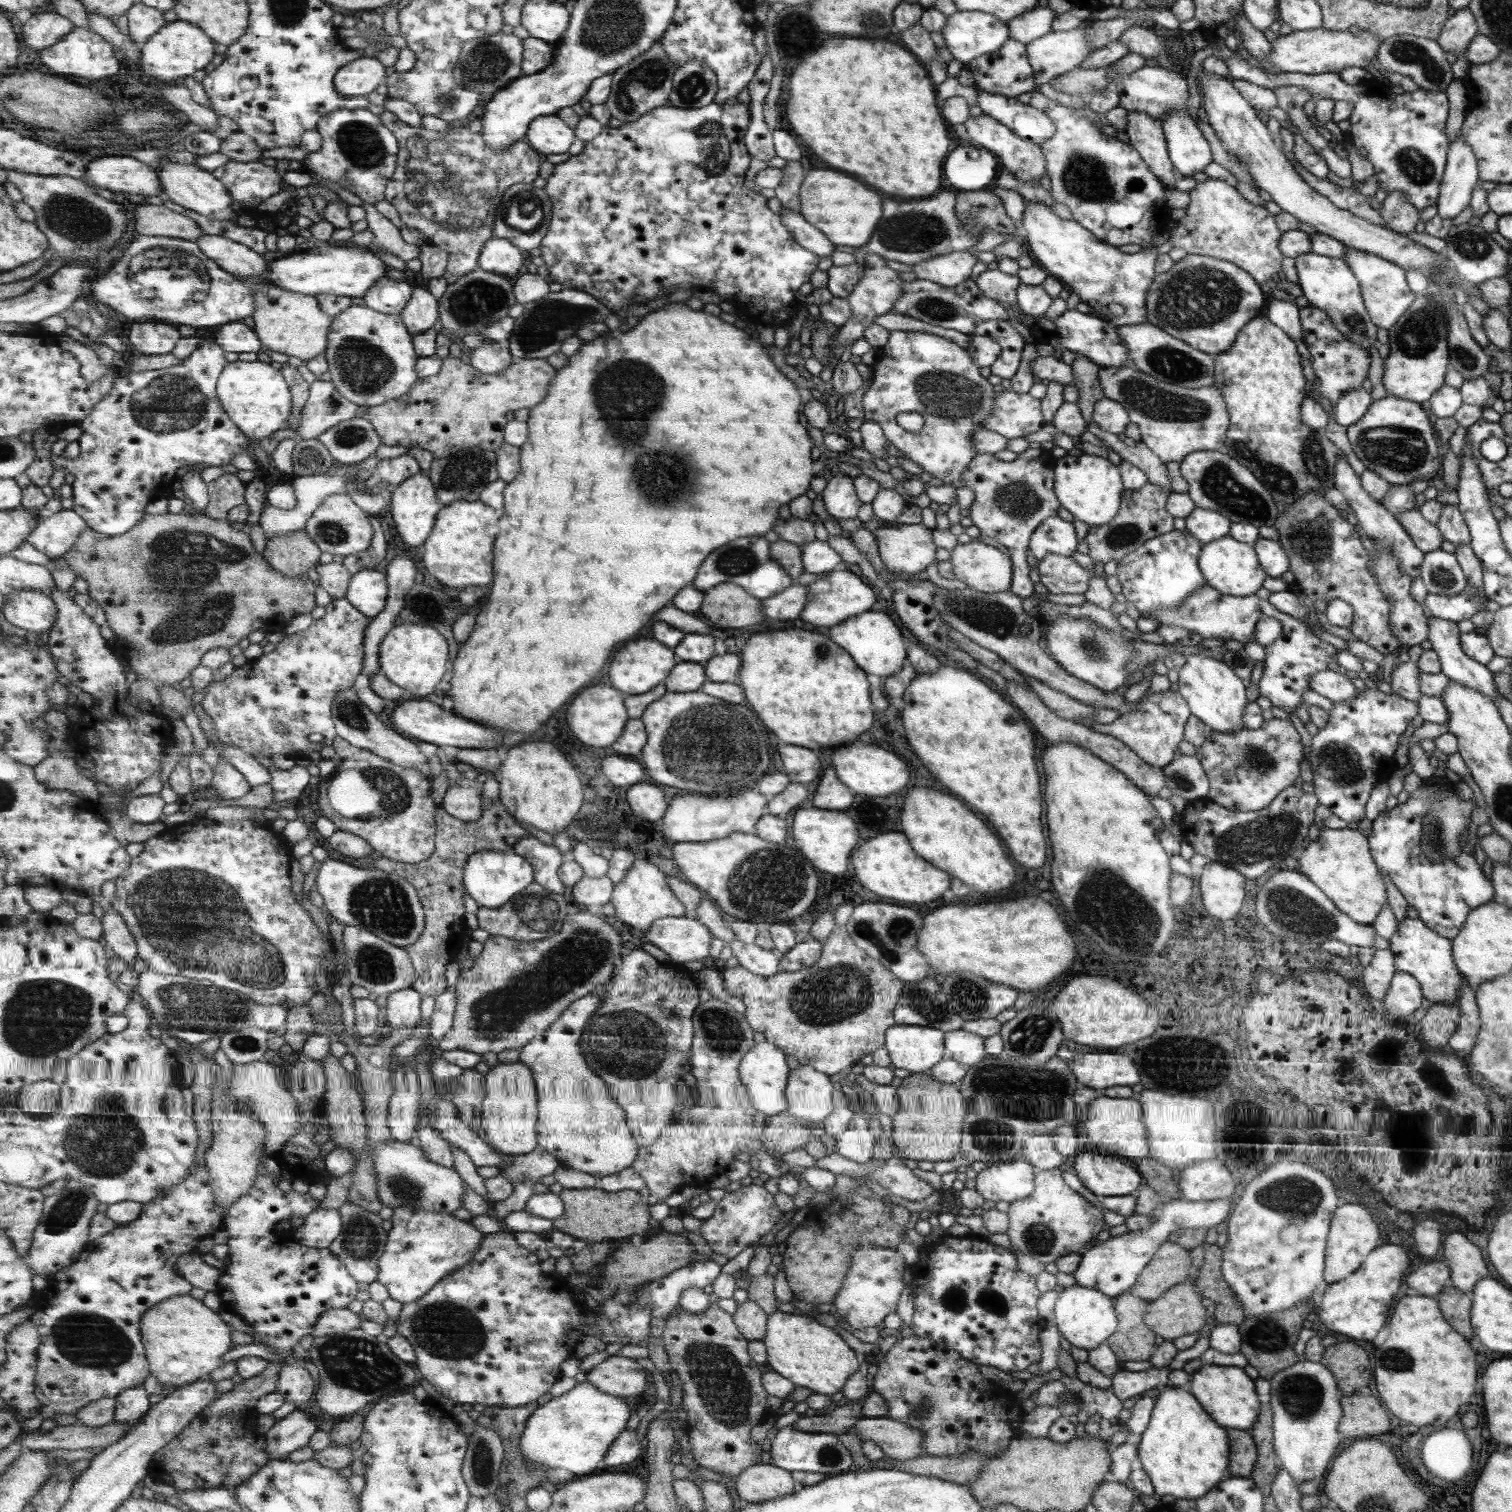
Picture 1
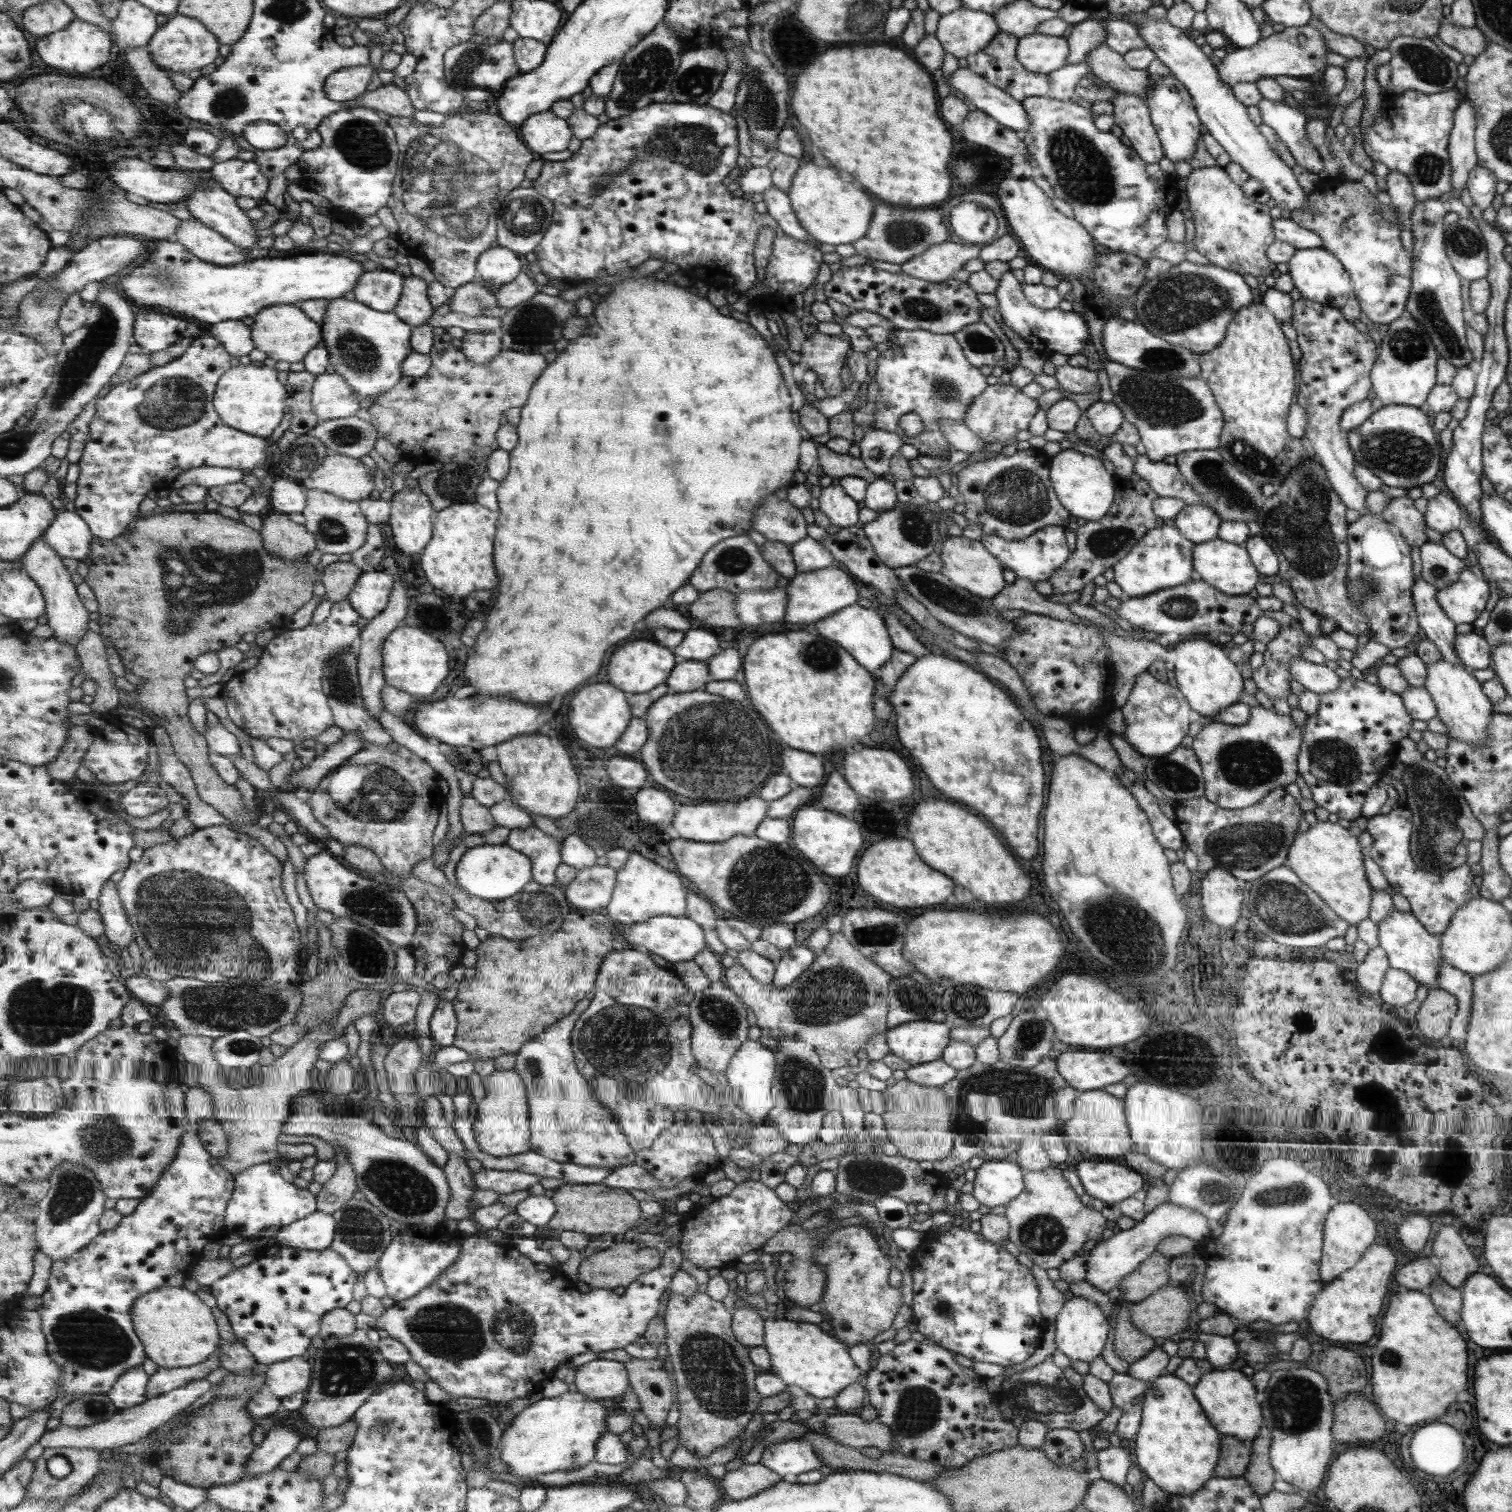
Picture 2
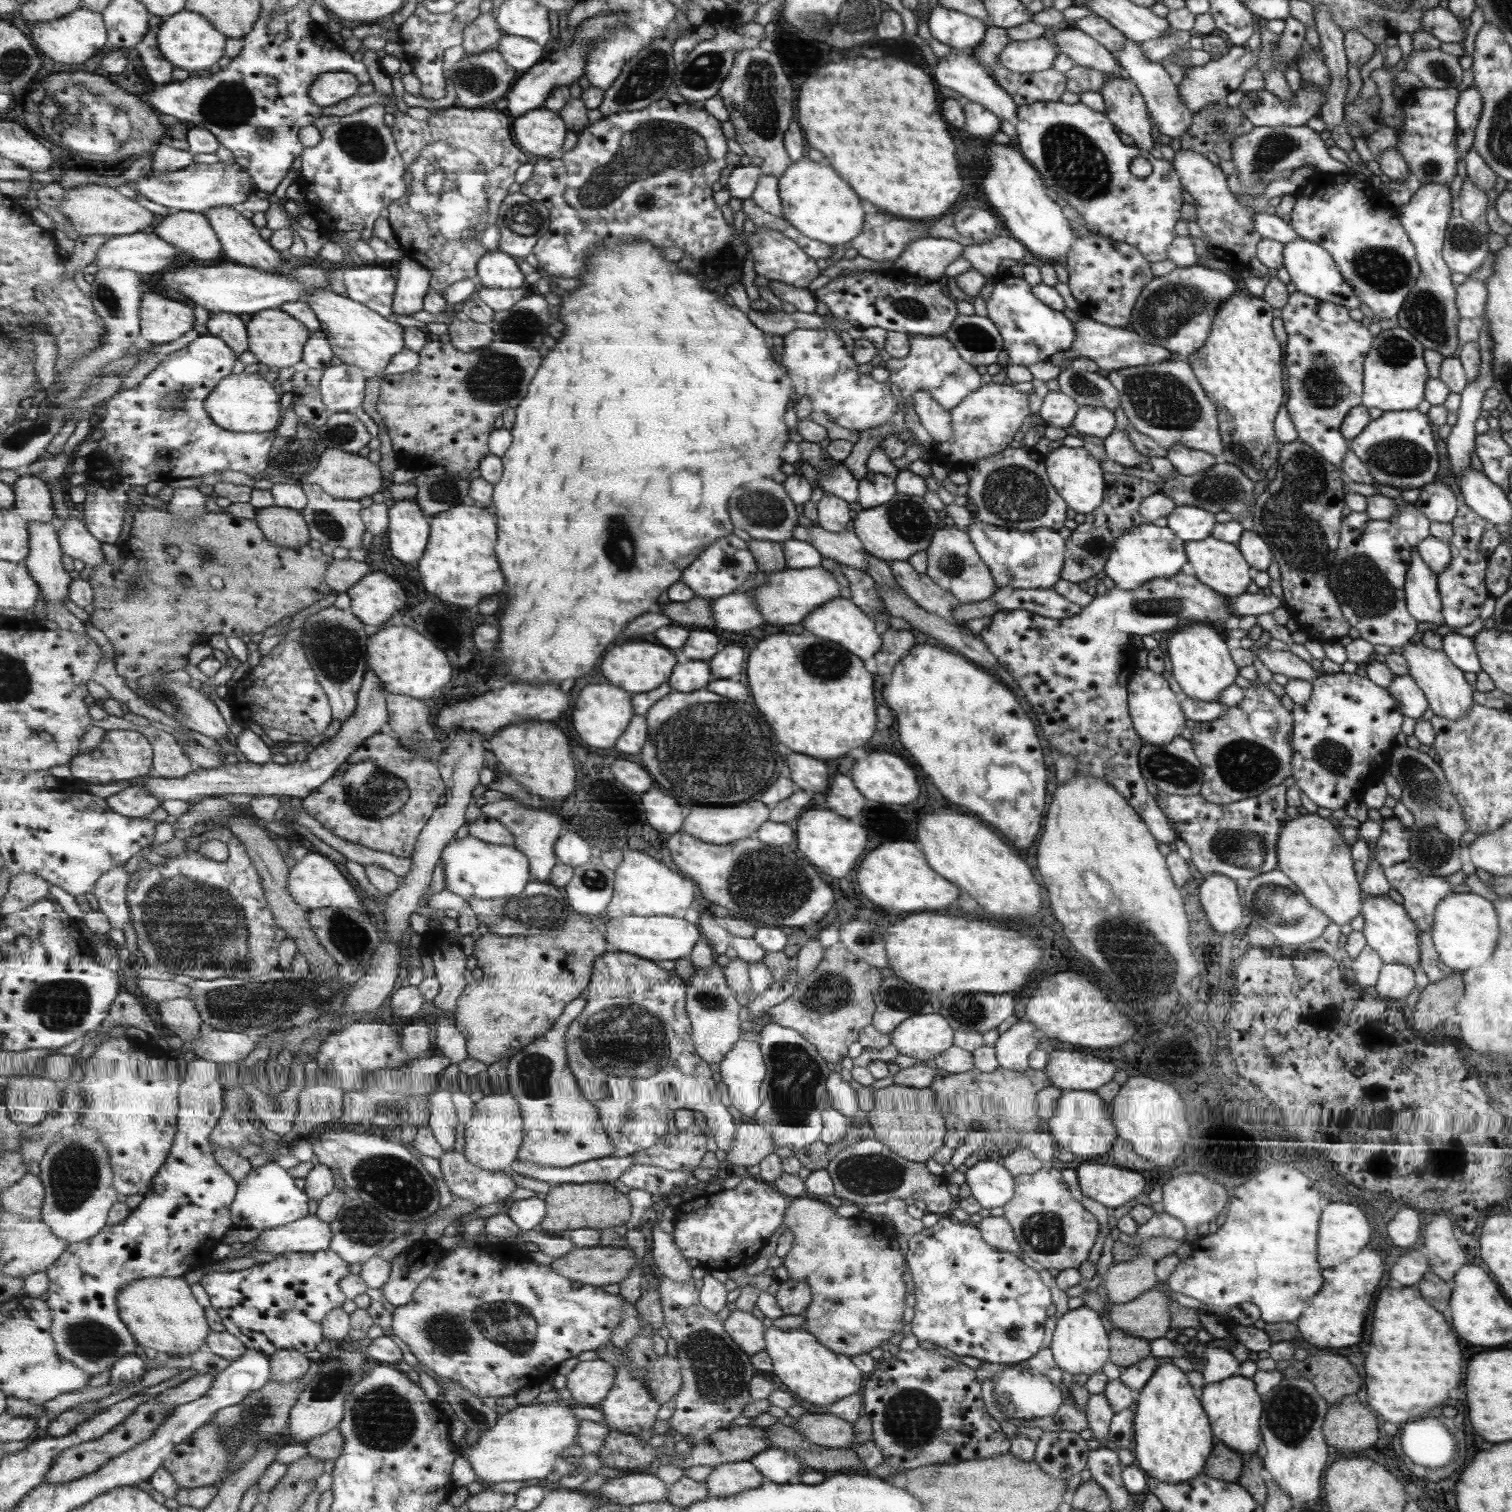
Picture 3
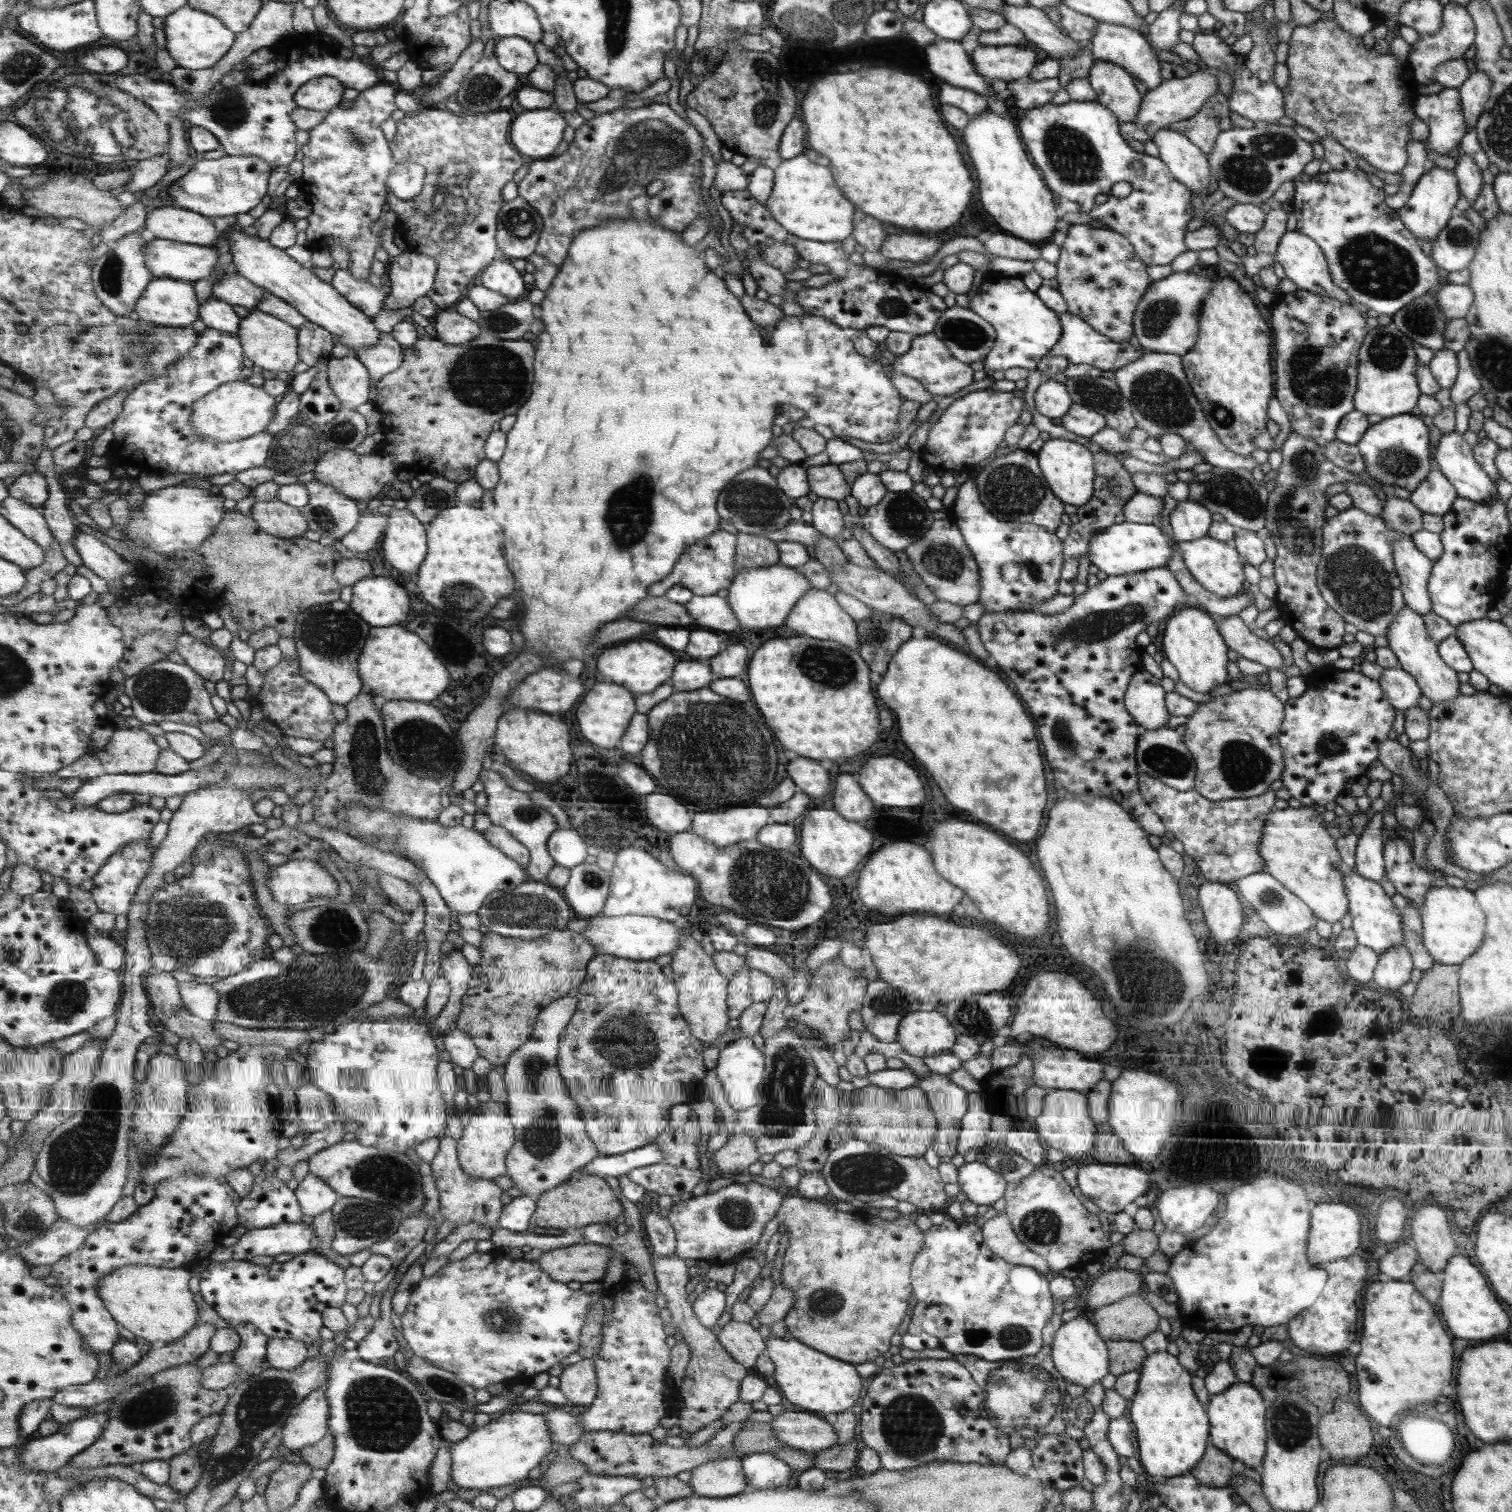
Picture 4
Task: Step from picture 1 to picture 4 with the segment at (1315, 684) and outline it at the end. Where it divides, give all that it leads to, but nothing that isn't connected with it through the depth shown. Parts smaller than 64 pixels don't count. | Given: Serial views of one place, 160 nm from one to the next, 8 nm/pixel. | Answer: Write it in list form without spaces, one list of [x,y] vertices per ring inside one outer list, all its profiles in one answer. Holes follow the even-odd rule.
[[[1227,616],[1216,620],[1222,639],[1241,658],[1257,662],[1265,668],[1285,668],[1279,652],[1267,642],[1253,635],[1239,616]]]

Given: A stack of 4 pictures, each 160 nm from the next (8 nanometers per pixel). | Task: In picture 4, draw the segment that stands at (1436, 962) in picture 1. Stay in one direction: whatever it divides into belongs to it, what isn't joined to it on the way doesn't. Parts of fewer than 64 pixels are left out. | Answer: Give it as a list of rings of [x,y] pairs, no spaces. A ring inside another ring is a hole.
[[[1355,870],[1348,875],[1343,872],[1343,885],[1348,899],[1348,913],[1351,916],[1350,929],[1355,935],[1357,944],[1374,950],[1377,954],[1386,951],[1387,947],[1403,944],[1402,922],[1399,922],[1399,912],[1391,900],[1383,894],[1383,888],[1379,882],[1367,880],[1359,876]]]

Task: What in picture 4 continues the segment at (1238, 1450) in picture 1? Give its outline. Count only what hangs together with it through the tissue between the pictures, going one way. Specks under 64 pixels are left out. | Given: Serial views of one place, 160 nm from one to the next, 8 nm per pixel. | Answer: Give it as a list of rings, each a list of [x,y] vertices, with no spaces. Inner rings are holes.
[[[1207,1444],[1204,1455],[1187,1474],[1193,1474],[1199,1483],[1210,1485],[1211,1488],[1225,1488],[1234,1476],[1231,1473],[1232,1461],[1233,1457],[1227,1456],[1212,1444]]]

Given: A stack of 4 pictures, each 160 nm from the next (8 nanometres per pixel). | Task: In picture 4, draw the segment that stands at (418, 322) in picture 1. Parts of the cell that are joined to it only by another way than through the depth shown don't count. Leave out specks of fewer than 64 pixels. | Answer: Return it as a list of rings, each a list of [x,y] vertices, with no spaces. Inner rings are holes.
[[[405,250],[394,257],[388,264],[388,279],[390,280],[391,289],[387,298],[383,300],[383,308],[381,309],[402,310],[413,306],[415,301],[421,299],[422,296],[428,296],[437,280],[438,268],[438,260],[428,254]]]

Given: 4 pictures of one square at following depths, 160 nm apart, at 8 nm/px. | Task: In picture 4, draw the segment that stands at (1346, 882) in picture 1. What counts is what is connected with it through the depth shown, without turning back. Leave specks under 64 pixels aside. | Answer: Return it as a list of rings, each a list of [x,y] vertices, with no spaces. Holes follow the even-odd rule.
[[[1288,806],[1268,812],[1264,819],[1258,842],[1258,855],[1259,858],[1262,858],[1263,870],[1281,883],[1285,890],[1302,900],[1316,919],[1329,923],[1339,921],[1348,912],[1348,899],[1343,885],[1344,870],[1341,866],[1341,857],[1335,845],[1335,839],[1331,838],[1325,830],[1321,813],[1317,814],[1317,811],[1311,810],[1311,807],[1309,807],[1309,810],[1305,810],[1303,806],[1298,808]]]

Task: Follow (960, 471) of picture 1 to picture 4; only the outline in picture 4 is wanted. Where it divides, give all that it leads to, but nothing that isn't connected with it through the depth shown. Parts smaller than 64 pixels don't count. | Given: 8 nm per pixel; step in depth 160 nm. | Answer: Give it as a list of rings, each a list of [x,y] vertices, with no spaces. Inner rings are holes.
[[[932,332],[915,336],[909,350],[896,356],[889,365],[894,371],[920,382],[927,392],[938,398],[953,394],[973,382],[971,368],[951,354],[945,342]]]

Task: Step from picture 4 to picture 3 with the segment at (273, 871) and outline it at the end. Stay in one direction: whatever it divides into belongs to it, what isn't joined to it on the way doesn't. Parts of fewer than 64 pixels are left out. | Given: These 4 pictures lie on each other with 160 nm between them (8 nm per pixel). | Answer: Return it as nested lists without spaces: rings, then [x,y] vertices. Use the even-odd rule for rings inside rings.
[[[319,852],[309,853],[303,860],[295,863],[290,869],[290,891],[296,903],[302,907],[306,907],[309,910],[327,907],[347,907],[361,909],[364,913],[373,915],[373,913],[363,909],[355,888],[341,874],[341,870],[337,868],[336,862],[331,860],[331,858],[327,858],[327,856]]]

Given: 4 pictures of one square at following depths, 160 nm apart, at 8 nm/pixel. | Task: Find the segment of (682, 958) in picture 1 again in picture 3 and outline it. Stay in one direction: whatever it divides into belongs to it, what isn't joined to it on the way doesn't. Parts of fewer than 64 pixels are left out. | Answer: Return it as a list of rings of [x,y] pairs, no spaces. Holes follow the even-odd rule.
[[[624,916],[606,919],[606,939],[617,951],[631,953],[657,964],[663,960],[689,958],[695,945],[703,938],[702,929],[696,923],[672,916]]]

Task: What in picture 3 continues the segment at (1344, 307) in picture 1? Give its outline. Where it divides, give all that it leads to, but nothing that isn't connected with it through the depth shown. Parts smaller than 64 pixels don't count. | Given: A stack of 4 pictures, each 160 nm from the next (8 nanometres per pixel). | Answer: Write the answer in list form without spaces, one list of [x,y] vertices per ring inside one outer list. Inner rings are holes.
[[[1295,237],[1282,246],[1282,267],[1288,272],[1290,281],[1294,284],[1297,292],[1302,292],[1317,300],[1327,301],[1348,308],[1359,308],[1360,300],[1353,289],[1344,280],[1338,265],[1333,257],[1314,242]]]

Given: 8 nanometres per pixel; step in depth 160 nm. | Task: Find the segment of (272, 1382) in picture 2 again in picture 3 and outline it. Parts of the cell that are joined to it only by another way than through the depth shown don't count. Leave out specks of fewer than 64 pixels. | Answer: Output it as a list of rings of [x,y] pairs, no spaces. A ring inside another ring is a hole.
[[[281,1350],[270,1356],[272,1378],[282,1383],[302,1377],[309,1370],[309,1358],[301,1351]]]

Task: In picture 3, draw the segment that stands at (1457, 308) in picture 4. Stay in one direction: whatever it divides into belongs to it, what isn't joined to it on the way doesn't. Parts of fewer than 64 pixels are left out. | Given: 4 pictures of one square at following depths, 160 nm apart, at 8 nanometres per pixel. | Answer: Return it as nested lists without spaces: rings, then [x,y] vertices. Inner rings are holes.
[[[1466,278],[1460,285],[1454,285],[1459,318],[1477,320],[1482,316],[1487,298],[1484,283]]]

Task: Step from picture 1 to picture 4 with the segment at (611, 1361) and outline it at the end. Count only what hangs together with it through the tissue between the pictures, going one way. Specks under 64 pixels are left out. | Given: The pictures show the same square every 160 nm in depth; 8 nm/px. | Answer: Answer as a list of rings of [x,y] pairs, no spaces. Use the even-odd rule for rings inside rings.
[[[583,1358],[578,1363],[565,1366],[559,1379],[559,1388],[564,1393],[569,1404],[589,1406],[595,1399],[597,1399],[598,1371],[597,1368],[595,1368],[594,1359]]]

